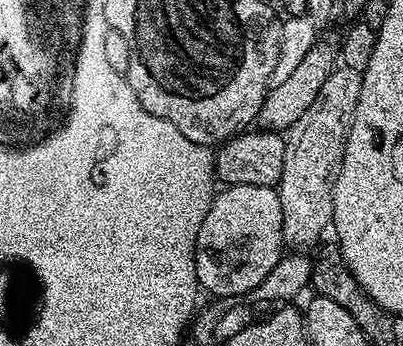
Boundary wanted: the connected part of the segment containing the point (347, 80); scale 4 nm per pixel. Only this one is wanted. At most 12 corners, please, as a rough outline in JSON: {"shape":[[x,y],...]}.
{"shape":[[334,68],[287,129],[285,244],[333,223],[362,73]]}

